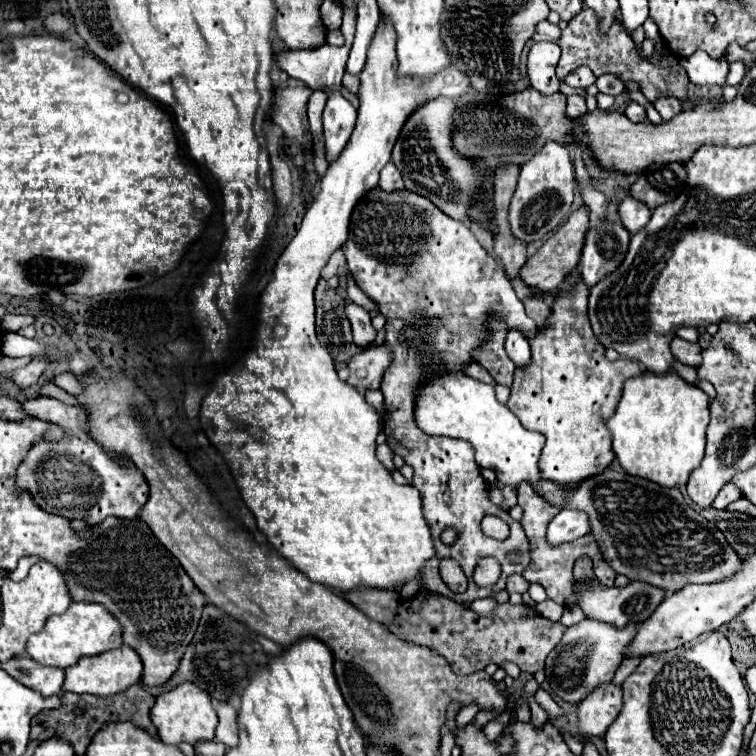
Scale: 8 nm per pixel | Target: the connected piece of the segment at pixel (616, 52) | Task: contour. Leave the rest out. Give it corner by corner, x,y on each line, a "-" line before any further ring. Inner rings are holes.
584,7
570,23
568,27
562,31
560,35
560,47
562,47
562,59
558,63
558,77
564,79
570,71
574,71
574,67
580,65
588,65
592,69
594,75
604,75
604,73
614,73
618,75
622,81
636,81
642,87
642,93
648,97
648,101
656,101
658,97
664,95
672,95
680,101
688,101
688,75
686,69
674,61
674,65
670,67
656,67
652,63
648,63
646,59
638,57
638,51
632,43
632,37
628,31
624,31
624,27
614,21
610,31
606,33
606,37
598,35
598,21
594,17
594,13

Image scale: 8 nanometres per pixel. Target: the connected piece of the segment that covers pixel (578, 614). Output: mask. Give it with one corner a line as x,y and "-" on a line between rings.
568,606
565,607
564,613
559,620
562,625
566,625
566,627
570,627
575,625
585,619
585,615
583,611
577,606

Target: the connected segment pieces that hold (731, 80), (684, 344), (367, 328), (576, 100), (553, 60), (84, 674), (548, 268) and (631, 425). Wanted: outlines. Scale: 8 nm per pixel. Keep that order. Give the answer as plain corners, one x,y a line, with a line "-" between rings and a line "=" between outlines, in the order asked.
736,61
736,63
730,63
730,71
728,71
728,77
726,77
726,83
728,85
738,85
742,81
746,73
746,67
742,61
=
676,337
670,347
672,347
672,355
674,355
680,363
692,365
692,367
698,367
698,365
702,363
702,357
700,357
700,351
702,351
702,349
700,349
698,343
690,343
690,341
686,341
686,339
=
346,301
346,307
344,307
344,309
346,309
346,317
348,317
350,325
352,325
354,343
356,343
358,347
366,347
368,343
372,343
374,337
376,337
376,331
374,331
374,327
372,327
372,323
370,323
368,311
362,309
362,307
358,307
358,305
352,303
352,301
=
568,95
568,103
566,103
566,115
568,119
576,121
586,113
586,101
582,95
=
532,41
528,53
528,79
536,91
544,95
552,95
558,91
560,79
554,73
558,59
560,59
560,47
556,43
=
120,645
118,649
100,653
96,657
80,659
74,667
70,667
66,671
64,689
72,691
72,693
90,693
90,695
98,695
98,697
108,697
108,695
116,695
116,693
128,689
130,685
140,683
140,679
142,679
142,659
140,659
140,655
132,647
=
580,207
578,211
574,211
568,221
564,221
556,233
552,233
546,243
528,259
528,263
524,265
524,269
520,271
522,279
530,285
536,287
538,291
554,291
558,289
558,285
566,279
568,273
572,273
580,261
580,251
584,249
584,239
588,233
590,221
588,221
588,209
=
644,371
644,375
628,379
616,413
606,421
622,469
660,487
684,487
704,457
706,425
710,421
708,403
710,399
702,389
686,383
674,371
664,377

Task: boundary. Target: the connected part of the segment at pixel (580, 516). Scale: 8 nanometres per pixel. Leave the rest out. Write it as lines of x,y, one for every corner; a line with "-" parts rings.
562,509
546,529
546,539
548,545
560,545
574,541
578,537
584,537
590,531
588,527
588,515
582,511
572,511
572,509

